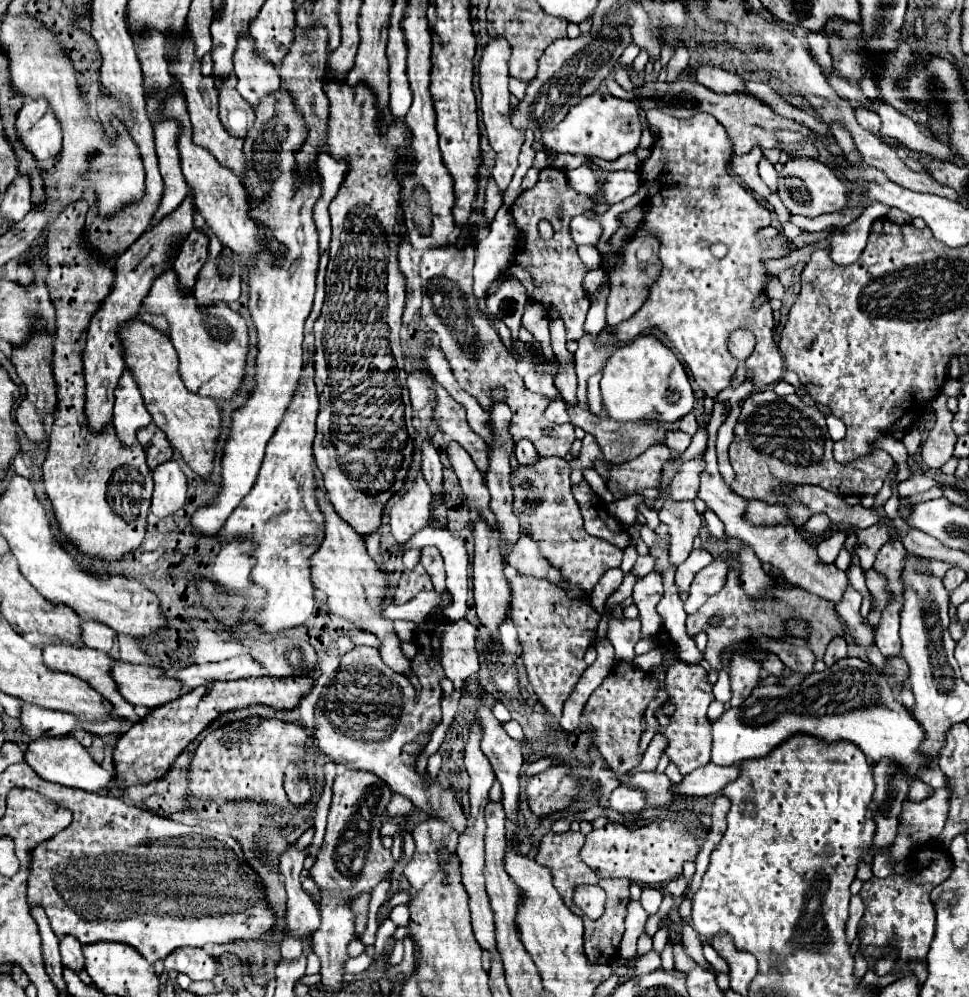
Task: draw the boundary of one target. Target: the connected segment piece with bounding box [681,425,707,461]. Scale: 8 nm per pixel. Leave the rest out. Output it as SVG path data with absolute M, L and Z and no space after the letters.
M701 425L699 427L699 431L697 431L697 435L693 435L693 441L691 441L691 445L689 445L689 449L683 453L683 461L685 459L693 459L697 453L703 453L707 449L707 433L705 433L705 425Z

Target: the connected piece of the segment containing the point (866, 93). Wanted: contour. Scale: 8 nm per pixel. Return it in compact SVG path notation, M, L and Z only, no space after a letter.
M867 73L865 77L867 77L867 79L865 79L865 81L859 85L859 87L861 87L861 91L863 91L863 97L865 97L865 99L871 99L871 101L875 101L875 103L883 103L883 99L881 99L881 93L877 91L875 83L869 79L871 75Z

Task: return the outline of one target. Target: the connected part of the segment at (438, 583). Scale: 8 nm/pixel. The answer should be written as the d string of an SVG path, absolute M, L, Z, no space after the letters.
M425 547L423 555L421 555L421 565L427 569L427 573L429 573L431 581L433 581L435 593L445 595L447 585L445 585L445 567L443 567L441 553L435 547Z

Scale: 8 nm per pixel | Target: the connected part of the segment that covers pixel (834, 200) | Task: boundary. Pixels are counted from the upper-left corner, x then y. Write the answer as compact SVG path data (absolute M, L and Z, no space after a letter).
M807 157L789 159L783 169L783 205L791 211L791 215L805 215L805 217L817 217L823 213L833 213L847 207L849 191L847 187L837 179L837 175L823 163Z

